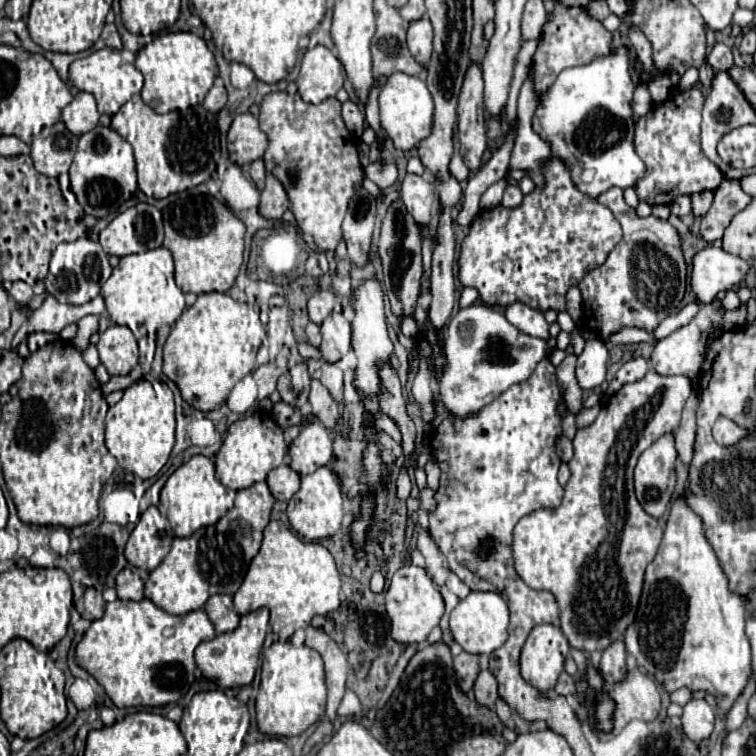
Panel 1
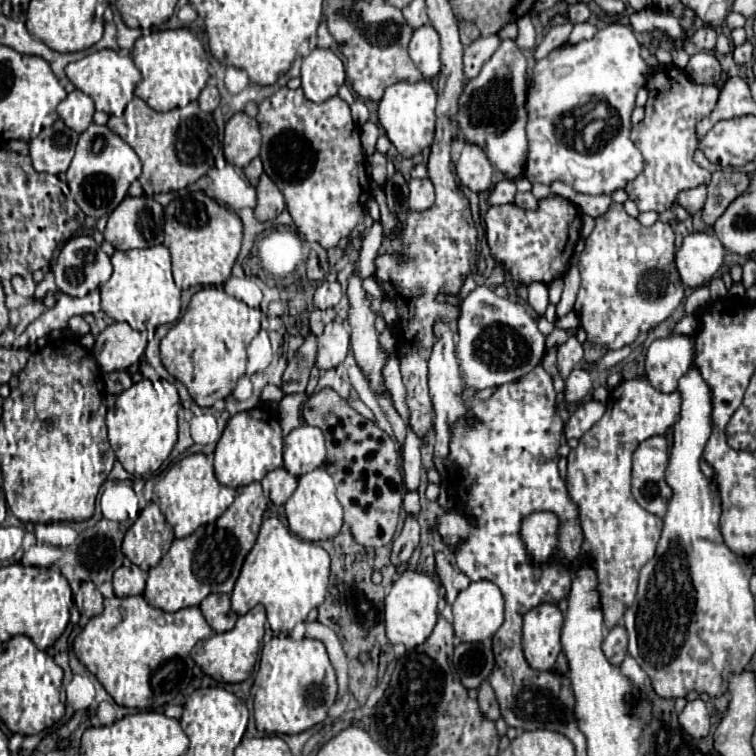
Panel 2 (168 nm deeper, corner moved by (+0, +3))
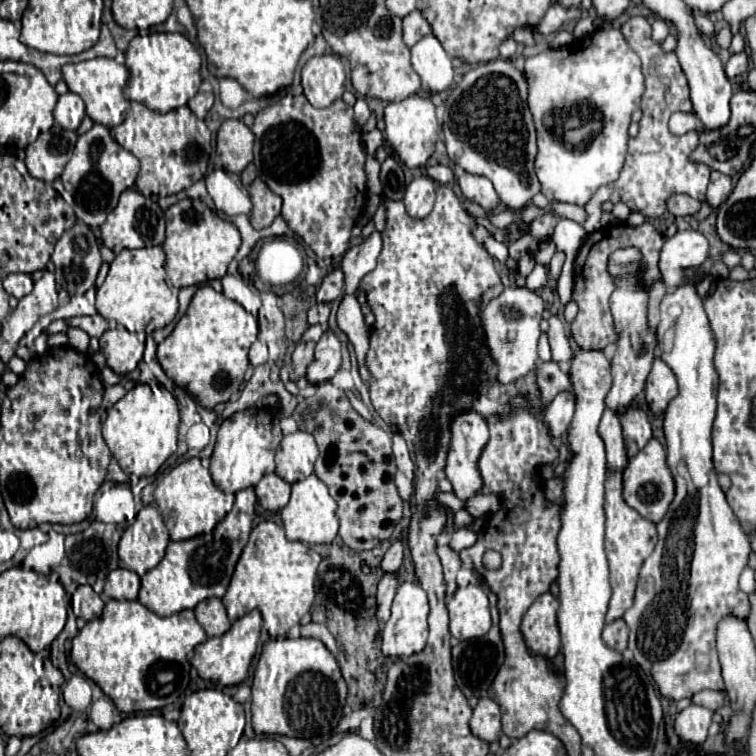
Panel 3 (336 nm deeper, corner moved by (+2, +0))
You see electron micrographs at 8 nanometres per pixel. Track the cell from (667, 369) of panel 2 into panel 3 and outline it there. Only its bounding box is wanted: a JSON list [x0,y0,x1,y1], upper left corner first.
[645,358,677,414]

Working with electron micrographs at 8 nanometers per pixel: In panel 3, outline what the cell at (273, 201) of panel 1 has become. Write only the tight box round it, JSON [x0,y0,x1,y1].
[249,178,281,230]

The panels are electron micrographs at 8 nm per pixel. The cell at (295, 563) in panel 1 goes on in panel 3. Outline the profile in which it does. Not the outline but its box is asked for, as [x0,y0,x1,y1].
[223,520,319,638]

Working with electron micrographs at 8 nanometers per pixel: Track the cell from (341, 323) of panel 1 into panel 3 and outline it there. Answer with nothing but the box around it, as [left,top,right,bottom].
[307,330,341,384]

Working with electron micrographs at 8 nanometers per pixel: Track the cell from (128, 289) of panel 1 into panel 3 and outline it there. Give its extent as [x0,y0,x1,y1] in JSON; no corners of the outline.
[97,246,181,332]

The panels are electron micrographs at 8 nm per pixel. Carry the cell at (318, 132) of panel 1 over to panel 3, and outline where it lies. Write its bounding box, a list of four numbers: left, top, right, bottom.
[253,94,367,258]

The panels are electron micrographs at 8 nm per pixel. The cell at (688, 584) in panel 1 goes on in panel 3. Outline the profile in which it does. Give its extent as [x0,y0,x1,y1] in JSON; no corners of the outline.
[623,272,751,700]

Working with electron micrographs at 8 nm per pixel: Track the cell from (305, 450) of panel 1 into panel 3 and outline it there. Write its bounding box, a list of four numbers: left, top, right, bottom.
[277,432,317,484]

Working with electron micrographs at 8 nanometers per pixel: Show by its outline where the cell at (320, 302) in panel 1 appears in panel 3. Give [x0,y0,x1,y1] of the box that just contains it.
[317,268,343,302]

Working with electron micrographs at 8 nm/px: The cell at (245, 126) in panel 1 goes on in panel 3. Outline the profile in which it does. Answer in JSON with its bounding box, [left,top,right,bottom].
[216,120,253,174]

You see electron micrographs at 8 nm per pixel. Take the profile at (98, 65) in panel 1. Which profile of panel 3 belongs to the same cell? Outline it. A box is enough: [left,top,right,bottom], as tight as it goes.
[63,58,129,128]

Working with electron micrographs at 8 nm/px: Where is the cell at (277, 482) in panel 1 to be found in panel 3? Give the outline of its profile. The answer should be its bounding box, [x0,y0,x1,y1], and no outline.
[255,474,291,512]

